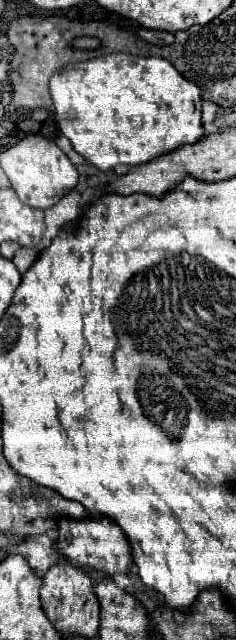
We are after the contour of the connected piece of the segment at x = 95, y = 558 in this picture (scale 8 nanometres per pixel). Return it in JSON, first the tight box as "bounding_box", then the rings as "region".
{"bounding_box":[57,516,133,576],"region":[[[93,516],[93,520],[59,520],[59,538],[57,550],[61,550],[67,558],[77,562],[79,566],[89,566],[101,570],[109,576],[113,574],[127,574],[129,564],[133,562],[131,546],[123,530],[107,516]]]}

